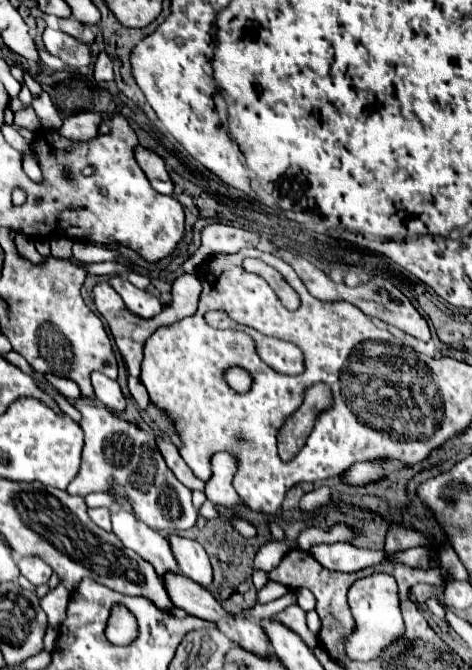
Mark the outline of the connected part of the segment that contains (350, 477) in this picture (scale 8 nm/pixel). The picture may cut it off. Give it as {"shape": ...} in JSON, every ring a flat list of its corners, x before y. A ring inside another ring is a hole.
{"shape":[[376,461,376,463,356,463,342,475,342,479,346,483,350,483,350,485,364,485,364,483,378,481,378,479,386,477,386,473,388,473,388,467,384,467,382,461]]}

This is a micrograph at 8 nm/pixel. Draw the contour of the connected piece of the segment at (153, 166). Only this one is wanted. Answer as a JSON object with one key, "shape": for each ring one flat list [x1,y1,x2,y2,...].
{"shape":[[142,145,136,147,134,155,136,155,136,161,138,161,140,169,148,177,150,185,162,195,172,195,172,181,170,181,170,175,166,171,166,165,164,165,162,157,158,157,154,151,150,151]]}

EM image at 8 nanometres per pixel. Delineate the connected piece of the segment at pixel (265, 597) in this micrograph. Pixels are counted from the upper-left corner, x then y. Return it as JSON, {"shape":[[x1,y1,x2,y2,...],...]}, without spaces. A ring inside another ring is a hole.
{"shape":[[268,581,266,583,266,587,258,593,258,599,260,599,260,603,270,603,270,601,274,601,274,599,280,599,282,595,286,595,290,589,288,587,284,587,282,583,276,583,276,581]]}

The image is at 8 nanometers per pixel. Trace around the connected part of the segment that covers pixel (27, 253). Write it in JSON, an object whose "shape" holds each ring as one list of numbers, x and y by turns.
{"shape":[[16,233,14,243,16,243,18,253,20,253,22,257,32,259,32,263,40,263,40,261,42,261,42,255,36,251,36,247,34,247,34,243,32,243,30,237,26,237,26,235,22,235,22,233]]}

